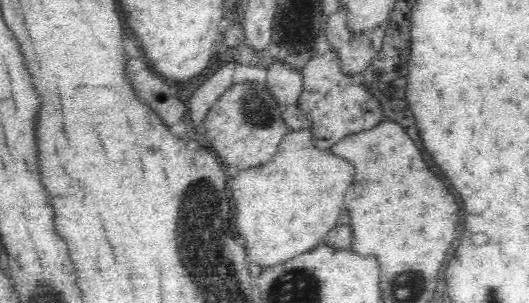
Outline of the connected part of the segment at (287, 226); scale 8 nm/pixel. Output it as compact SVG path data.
M311 128L290 131L267 163L237 170L237 177L230 178L229 195L237 210L235 227L247 239L249 261L263 267L279 265L325 242L327 233L337 225L355 169L330 149L319 150L313 143Z

